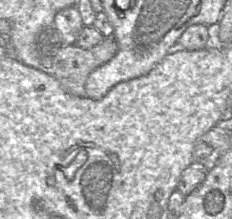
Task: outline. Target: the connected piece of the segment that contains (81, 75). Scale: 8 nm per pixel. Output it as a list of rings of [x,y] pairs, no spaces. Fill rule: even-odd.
[[[113,37],[90,49],[77,45],[64,45],[51,59],[49,74],[57,79],[63,90],[76,97],[86,97],[85,83],[91,72],[110,61],[118,52]]]

